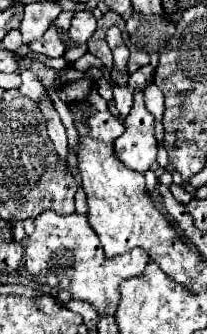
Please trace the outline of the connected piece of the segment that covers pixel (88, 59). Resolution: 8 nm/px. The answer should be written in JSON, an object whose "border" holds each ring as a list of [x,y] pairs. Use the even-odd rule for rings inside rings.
{"border":[[[86,53],[83,57],[79,58],[73,63],[74,68],[80,71],[87,71],[92,67],[101,68],[103,67],[102,61],[90,53]]]}

